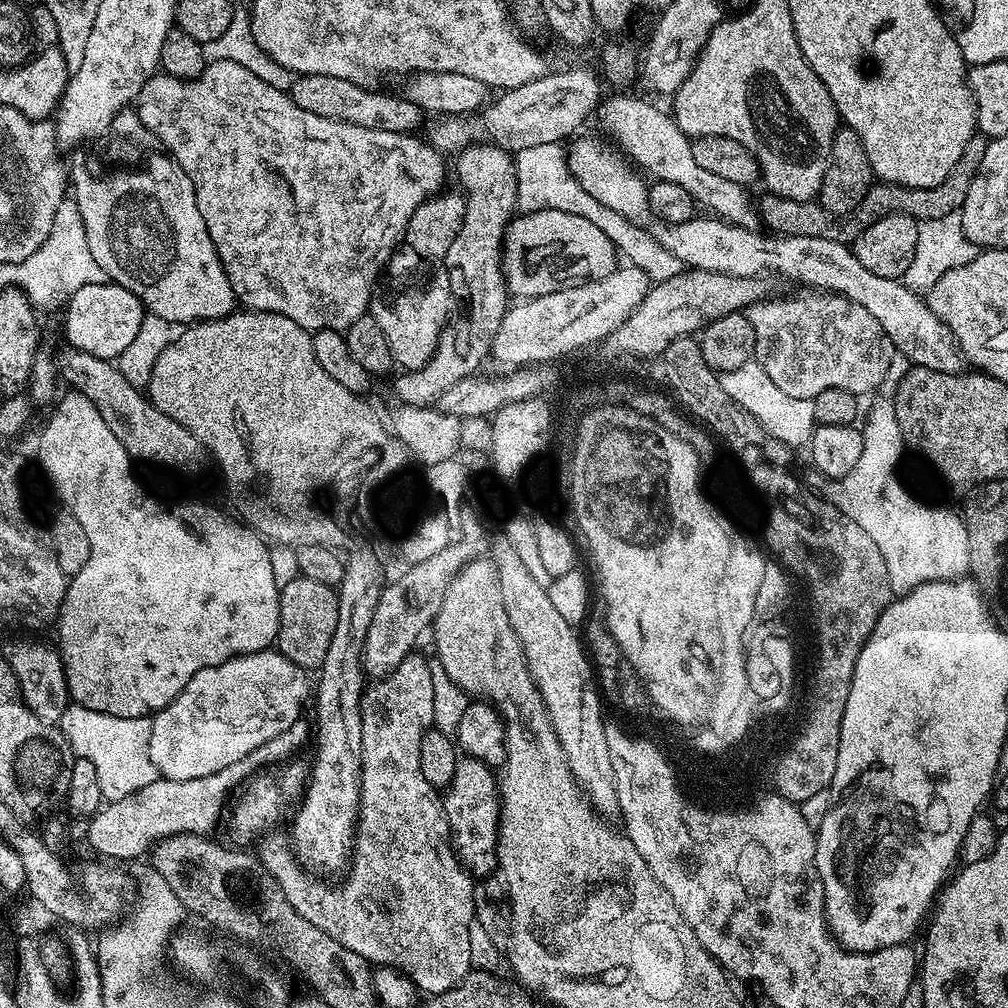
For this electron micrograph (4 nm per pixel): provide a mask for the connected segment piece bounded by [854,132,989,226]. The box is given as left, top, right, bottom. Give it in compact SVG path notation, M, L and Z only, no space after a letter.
M981 132L972 135L970 142L966 142L966 150L962 150L962 158L958 158L954 170L942 182L933 188L899 188L896 184L885 184L883 182L873 183L866 190L862 202L857 206L854 219L857 225L873 224L878 218L887 216L889 212L900 212L903 216L912 216L917 222L928 219L942 218L951 212L959 212L966 202L966 190L970 190L970 182L974 182L974 174L981 165L982 157L986 152L989 139Z

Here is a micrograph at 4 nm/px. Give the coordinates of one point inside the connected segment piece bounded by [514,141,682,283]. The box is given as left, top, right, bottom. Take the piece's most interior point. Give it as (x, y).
(544, 180)

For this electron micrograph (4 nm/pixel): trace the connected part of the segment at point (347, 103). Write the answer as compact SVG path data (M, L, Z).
M326 74L297 75L292 81L290 95L299 108L310 110L310 114L341 120L354 126L366 126L370 130L415 133L416 127L426 119L424 109L416 105L415 99L391 96L388 92L371 92L356 80L334 78Z

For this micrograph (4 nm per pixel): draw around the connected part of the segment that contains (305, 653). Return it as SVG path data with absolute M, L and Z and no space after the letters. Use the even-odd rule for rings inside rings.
M297 577L280 589L277 651L305 671L318 670L326 656L337 619L337 591L322 582Z

